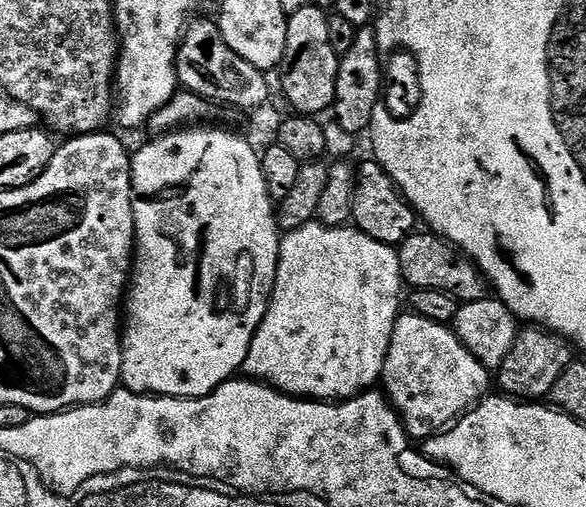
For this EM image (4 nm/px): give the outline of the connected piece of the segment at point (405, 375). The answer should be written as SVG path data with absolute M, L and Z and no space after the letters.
M403 313L396 319L381 387L412 440L430 439L450 428L488 394L490 383L492 386L492 372L461 345L448 324L414 313Z

